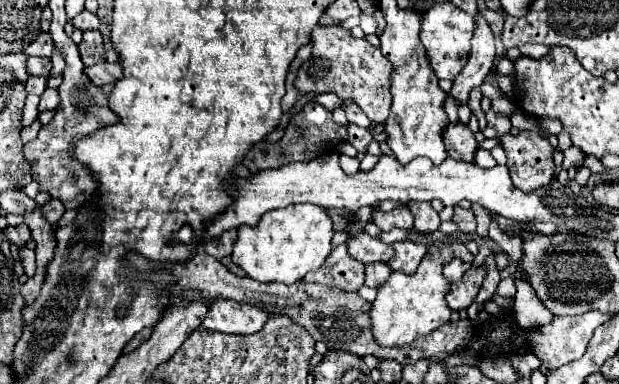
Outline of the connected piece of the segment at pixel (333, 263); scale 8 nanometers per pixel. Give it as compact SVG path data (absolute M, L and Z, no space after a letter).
M341 243L331 251L323 267L309 273L303 283L321 283L325 287L339 287L343 291L357 291L365 283L365 265L349 255L347 243Z

